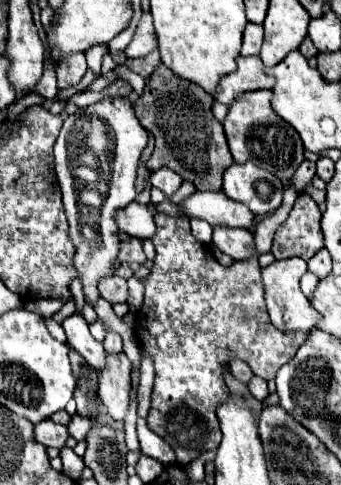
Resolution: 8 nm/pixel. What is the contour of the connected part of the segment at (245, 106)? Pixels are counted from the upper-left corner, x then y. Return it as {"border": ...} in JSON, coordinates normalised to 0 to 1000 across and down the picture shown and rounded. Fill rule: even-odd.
{"border":[[[795,186],[701,194],[672,219],[666,243],[654,247],[654,264],[672,293],[672,309],[695,338],[742,330],[760,346],[818,363],[818,371],[830,375],[842,375],[877,346],[877,338],[894,330],[894,305],[883,305],[883,285],[795,223]]]}

